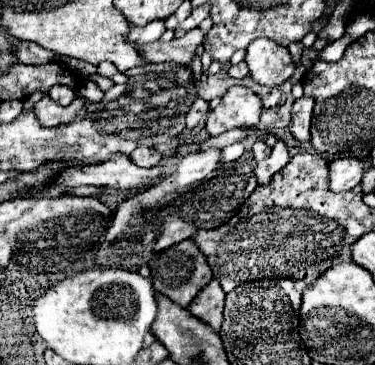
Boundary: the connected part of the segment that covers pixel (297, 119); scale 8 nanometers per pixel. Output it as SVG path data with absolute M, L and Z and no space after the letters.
M298 98L292 106L292 124L290 124L290 134L300 140L308 142L310 140L310 120L312 120L312 108L314 100L312 98Z

